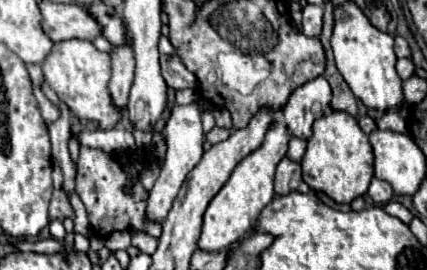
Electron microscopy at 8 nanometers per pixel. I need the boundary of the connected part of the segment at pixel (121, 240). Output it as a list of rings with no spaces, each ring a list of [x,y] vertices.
[[[112,232],[112,234],[108,234],[104,246],[110,248],[110,250],[128,248],[128,246],[130,246],[130,234],[128,234],[128,232]]]

